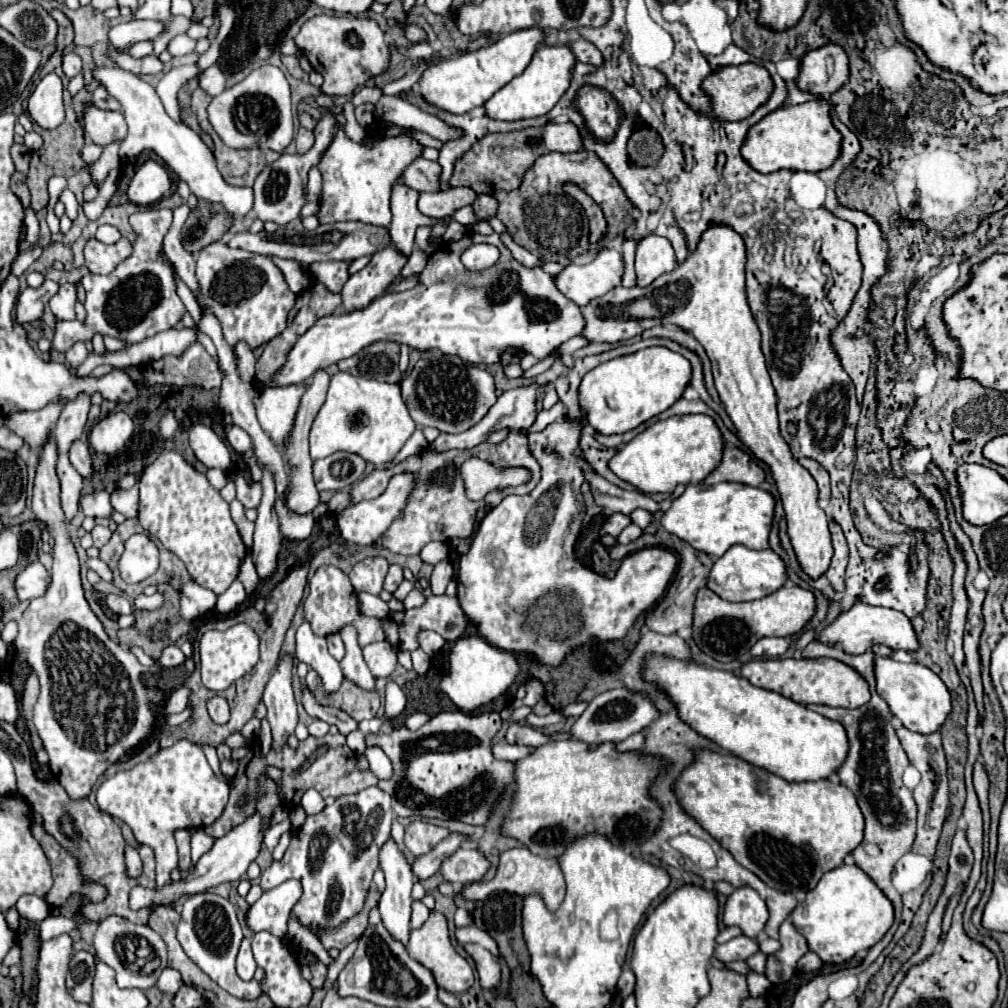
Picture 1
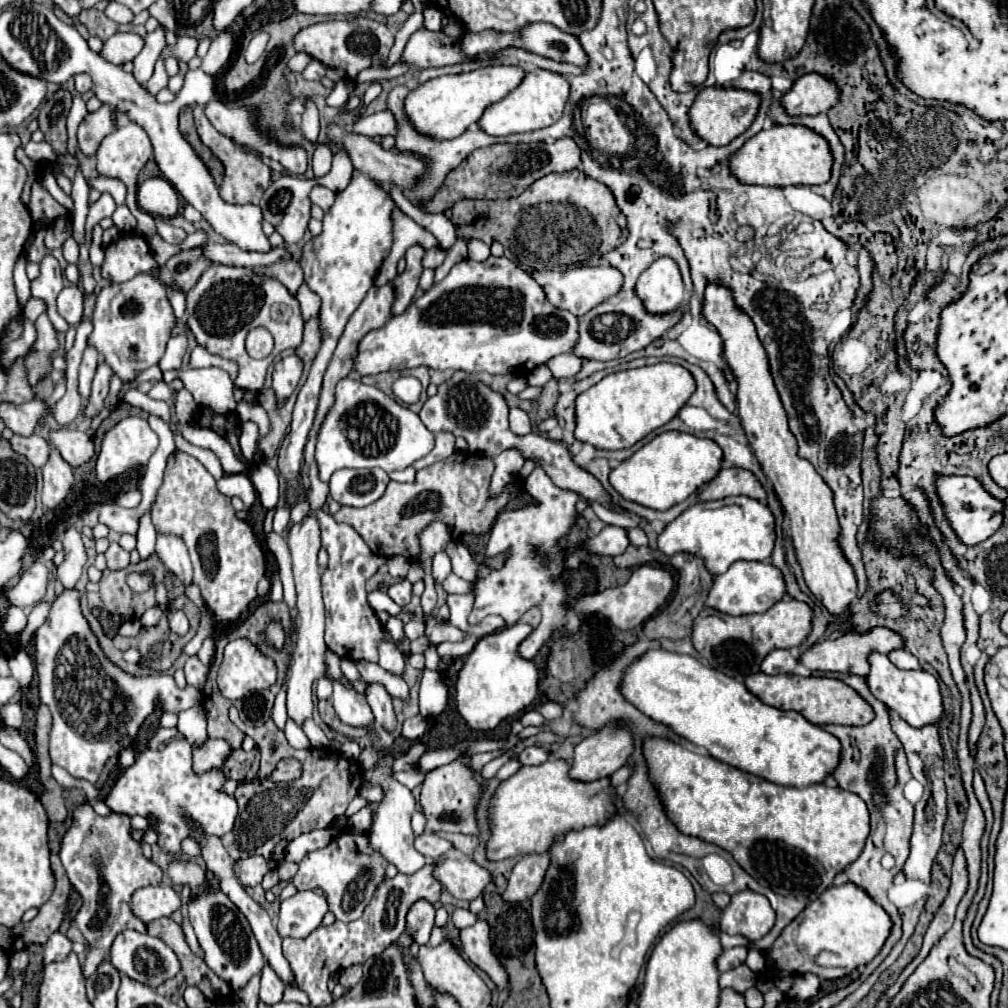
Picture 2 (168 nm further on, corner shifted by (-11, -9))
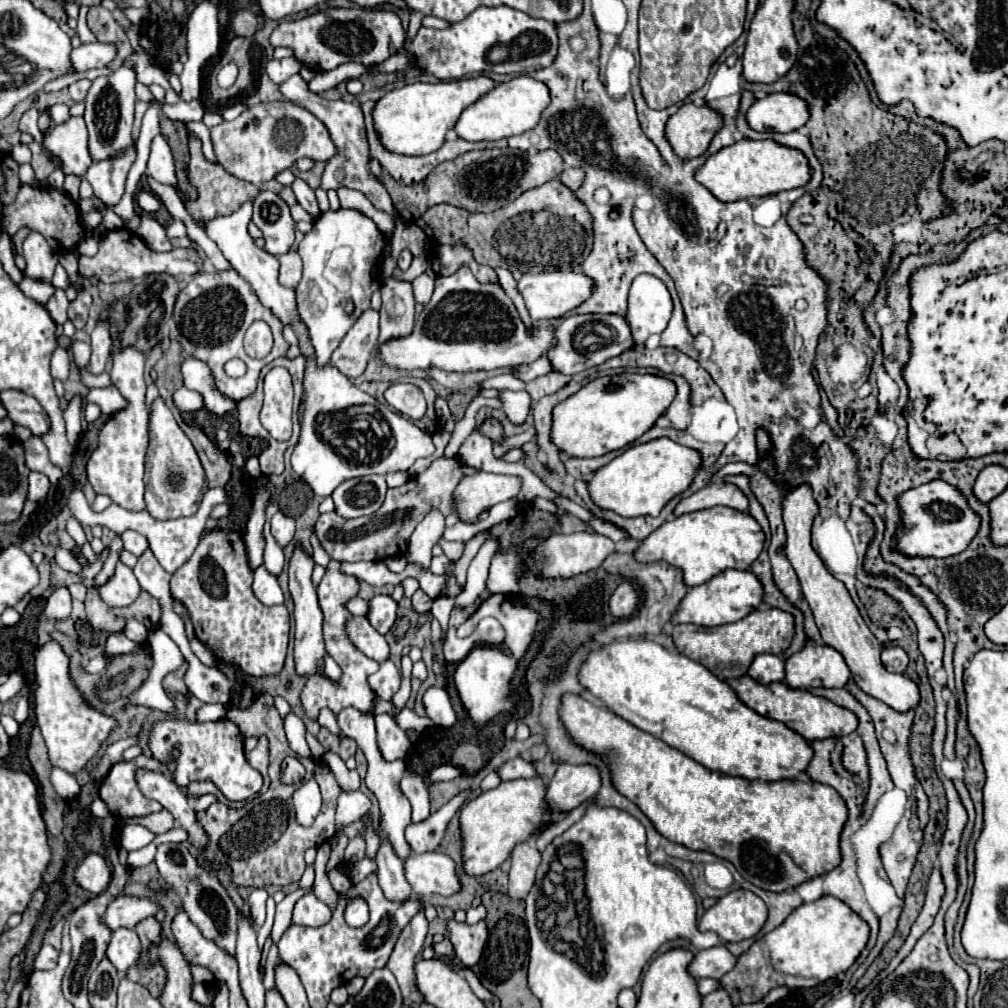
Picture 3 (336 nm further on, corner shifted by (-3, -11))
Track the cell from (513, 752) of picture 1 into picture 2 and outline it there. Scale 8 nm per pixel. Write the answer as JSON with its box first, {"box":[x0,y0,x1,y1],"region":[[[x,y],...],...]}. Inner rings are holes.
{"box":[497,760,521,780],"region":[[[509,760],[507,764],[501,766],[501,770],[497,772],[497,778],[499,778],[499,780],[507,780],[507,778],[511,778],[519,768],[521,768],[521,764],[519,764],[517,760]]]}

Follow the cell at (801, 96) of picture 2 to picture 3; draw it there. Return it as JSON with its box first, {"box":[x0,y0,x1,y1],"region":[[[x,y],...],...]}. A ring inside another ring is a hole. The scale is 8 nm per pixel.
{"box":[747,92,809,132],"region":[[[789,92],[769,94],[763,100],[757,100],[747,112],[747,122],[759,132],[797,130],[807,120],[809,120],[809,104],[797,94]]]}

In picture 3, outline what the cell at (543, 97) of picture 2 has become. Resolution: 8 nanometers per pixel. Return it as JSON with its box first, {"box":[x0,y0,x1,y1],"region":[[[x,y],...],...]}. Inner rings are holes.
{"box":[455,76,551,142],"region":[[[515,76],[509,82],[497,84],[491,92],[487,92],[475,104],[465,108],[461,118],[455,124],[455,132],[469,142],[511,138],[535,128],[543,110],[549,106],[549,102],[551,102],[549,88],[543,82],[531,76]]]}

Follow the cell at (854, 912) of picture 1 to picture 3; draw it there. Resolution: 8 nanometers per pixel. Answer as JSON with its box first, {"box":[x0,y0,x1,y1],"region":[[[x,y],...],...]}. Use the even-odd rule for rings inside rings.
{"box":[758,896,869,989],"region":[[[823,896],[811,904],[795,908],[781,926],[758,940],[761,940],[765,954],[771,958],[773,968],[785,974],[785,984],[781,986],[793,989],[810,988],[829,978],[835,978],[857,960],[869,940],[869,924],[843,900],[835,896]]]}

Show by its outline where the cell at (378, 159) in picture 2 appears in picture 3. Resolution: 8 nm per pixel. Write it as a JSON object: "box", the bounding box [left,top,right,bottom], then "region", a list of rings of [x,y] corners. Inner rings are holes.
{"box":[211,100,337,186],"region":[[[289,100],[261,102],[251,106],[239,118],[211,128],[211,138],[215,156],[225,166],[225,170],[257,186],[275,178],[275,174],[289,168],[303,156],[329,162],[337,154],[325,124],[307,108],[301,108]]]}

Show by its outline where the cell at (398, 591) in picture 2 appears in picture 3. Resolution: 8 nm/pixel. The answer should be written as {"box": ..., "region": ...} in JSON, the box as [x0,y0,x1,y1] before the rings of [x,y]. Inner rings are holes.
{"box":[369,594,397,634],"region":[[[379,594],[375,596],[371,602],[371,612],[369,612],[369,622],[371,626],[379,632],[379,634],[387,634],[391,630],[391,626],[395,624],[395,614],[397,614],[397,602],[387,596],[387,594]]]}

